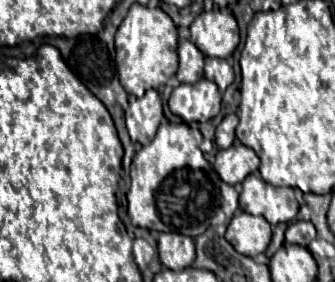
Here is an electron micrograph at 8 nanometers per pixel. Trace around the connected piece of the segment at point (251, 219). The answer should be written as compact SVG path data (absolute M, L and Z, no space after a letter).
M236 212L228 224L226 240L244 256L262 254L270 244L272 228L266 218L248 212Z

